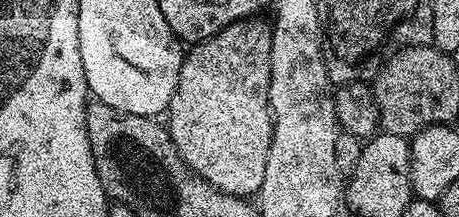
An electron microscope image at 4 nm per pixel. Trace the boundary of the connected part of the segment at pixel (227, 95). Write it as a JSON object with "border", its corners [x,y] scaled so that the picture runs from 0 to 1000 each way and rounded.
{"border":[[[573,88],[510,97],[473,161],[418,203],[405,230],[359,558],[394,733],[425,811],[453,834],[466,871],[532,917],[562,894],[577,825],[577,751],[586,751],[595,622],[595,544],[586,498],[593,120],[564,92]]]}

